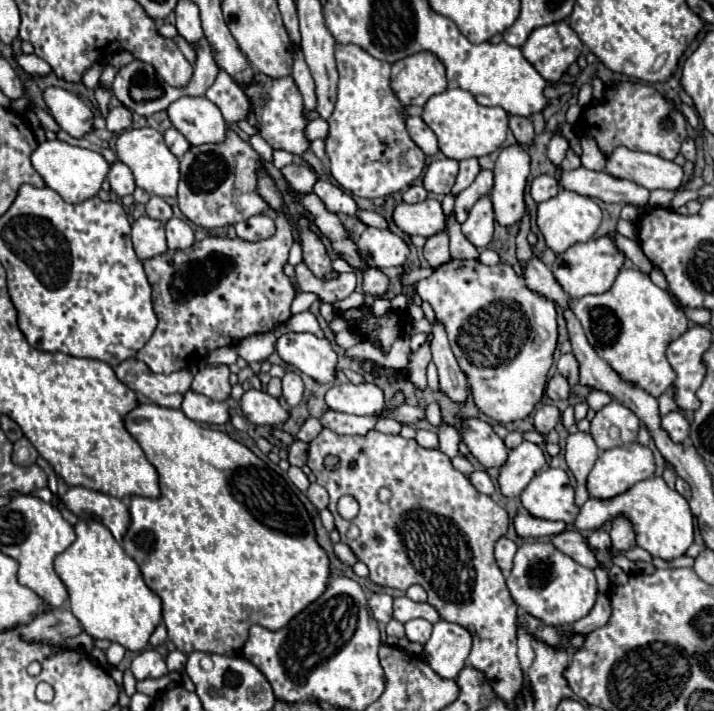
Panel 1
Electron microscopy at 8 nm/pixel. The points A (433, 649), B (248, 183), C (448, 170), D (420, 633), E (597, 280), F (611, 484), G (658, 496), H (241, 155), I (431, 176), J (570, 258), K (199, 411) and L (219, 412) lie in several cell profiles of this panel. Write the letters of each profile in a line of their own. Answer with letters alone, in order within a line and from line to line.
A
B H
C I
D
E J
F
G
K L

